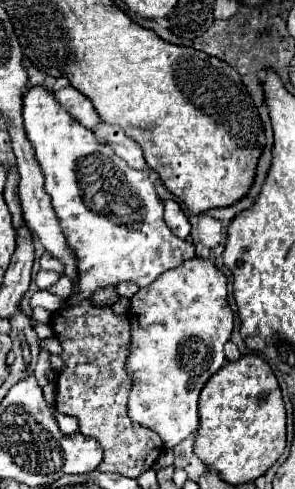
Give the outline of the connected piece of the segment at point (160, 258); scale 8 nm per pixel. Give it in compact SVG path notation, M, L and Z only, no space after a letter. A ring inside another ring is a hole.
M34 85L24 93L22 105L26 137L34 147L36 161L46 177L46 193L52 197L54 211L60 219L62 231L68 239L70 249L78 257L78 289L68 297L68 303L80 303L88 299L96 289L116 285L120 281L136 283L146 287L154 283L164 271L182 265L184 261L196 259L192 239L176 237L166 225L162 213L164 203L158 199L156 189L148 177L148 169L130 169L108 145L102 145L92 131L82 127L54 97L54 93L42 85Z

